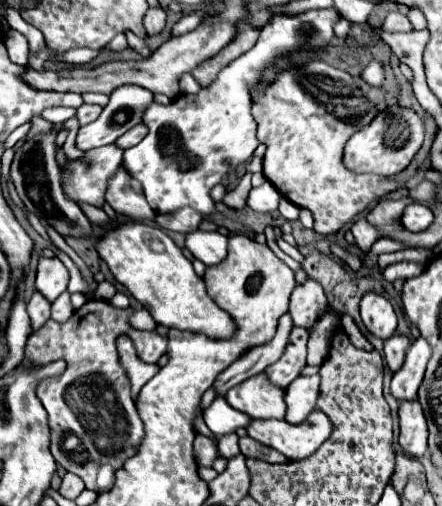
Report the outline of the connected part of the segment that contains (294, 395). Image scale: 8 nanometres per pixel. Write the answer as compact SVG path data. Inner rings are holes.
M320 375L312 377L300 377L296 383L290 383L286 387L286 421L290 425L300 425L310 411L316 409L316 401L320 397Z

